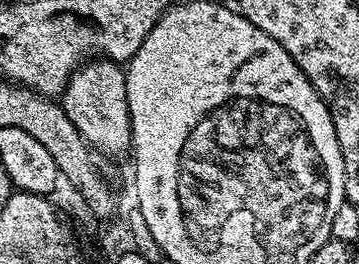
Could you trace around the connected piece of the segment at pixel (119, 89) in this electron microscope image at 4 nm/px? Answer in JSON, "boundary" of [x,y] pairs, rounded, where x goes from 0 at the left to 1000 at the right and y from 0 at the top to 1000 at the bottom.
{"boundary":[[[251,220],[226,242],[192,299],[164,367],[170,409],[198,443],[198,473],[248,538],[273,591],[337,587],[362,568],[370,492],[354,398],[351,258],[309,223]]]}

